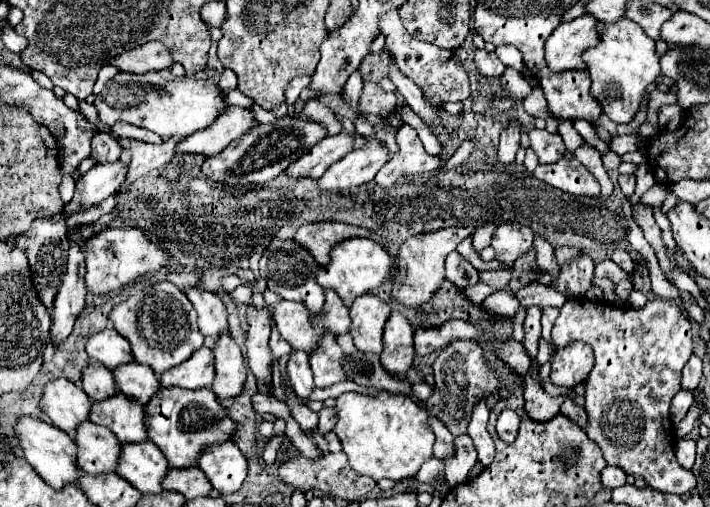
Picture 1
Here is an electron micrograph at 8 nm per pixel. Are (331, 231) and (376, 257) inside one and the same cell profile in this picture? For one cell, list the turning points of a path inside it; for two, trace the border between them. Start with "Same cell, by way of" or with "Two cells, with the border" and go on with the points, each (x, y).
Two cells, with the border (320, 267), (331, 263), (331, 250), (337, 244), (342, 243), (343, 240), (361, 237), (372, 238), (378, 241)

